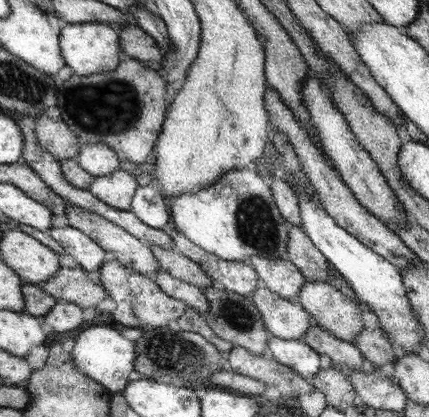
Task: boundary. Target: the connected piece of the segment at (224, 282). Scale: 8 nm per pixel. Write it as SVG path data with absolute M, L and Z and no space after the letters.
M176 230L171 237L175 242L175 250L198 264L224 289L232 290L244 297L251 297L262 284L262 279L253 266L240 261L224 261L223 258L199 245L185 234Z

